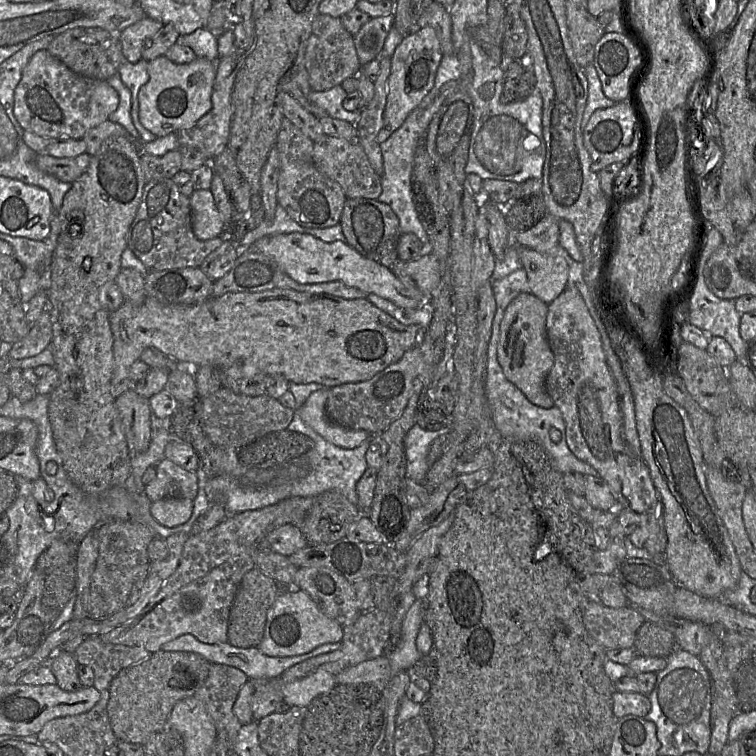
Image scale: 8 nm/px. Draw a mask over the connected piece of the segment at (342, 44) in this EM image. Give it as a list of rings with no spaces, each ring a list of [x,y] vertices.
[[[323,14],[315,17],[306,45],[304,64],[311,90],[314,92],[329,90],[341,85],[347,78],[357,76],[361,65],[354,45],[354,36],[345,29],[340,18]]]

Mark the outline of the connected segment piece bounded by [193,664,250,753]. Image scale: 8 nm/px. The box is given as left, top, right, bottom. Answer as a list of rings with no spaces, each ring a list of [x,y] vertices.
[[[211,664],[202,687],[193,695],[205,706],[213,719],[217,737],[234,753],[234,745],[242,724],[234,713],[241,688],[250,679],[241,670],[223,664]]]

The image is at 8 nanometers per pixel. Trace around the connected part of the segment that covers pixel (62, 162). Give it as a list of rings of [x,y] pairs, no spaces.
[[[38,154],[38,168],[64,182],[74,182],[88,168],[92,155],[80,154],[76,157],[58,158],[47,154]]]

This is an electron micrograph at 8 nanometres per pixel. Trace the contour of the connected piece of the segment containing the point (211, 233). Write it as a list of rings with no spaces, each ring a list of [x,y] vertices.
[[[194,190],[189,198],[195,236],[201,241],[226,237],[226,225],[216,207],[211,190]]]

